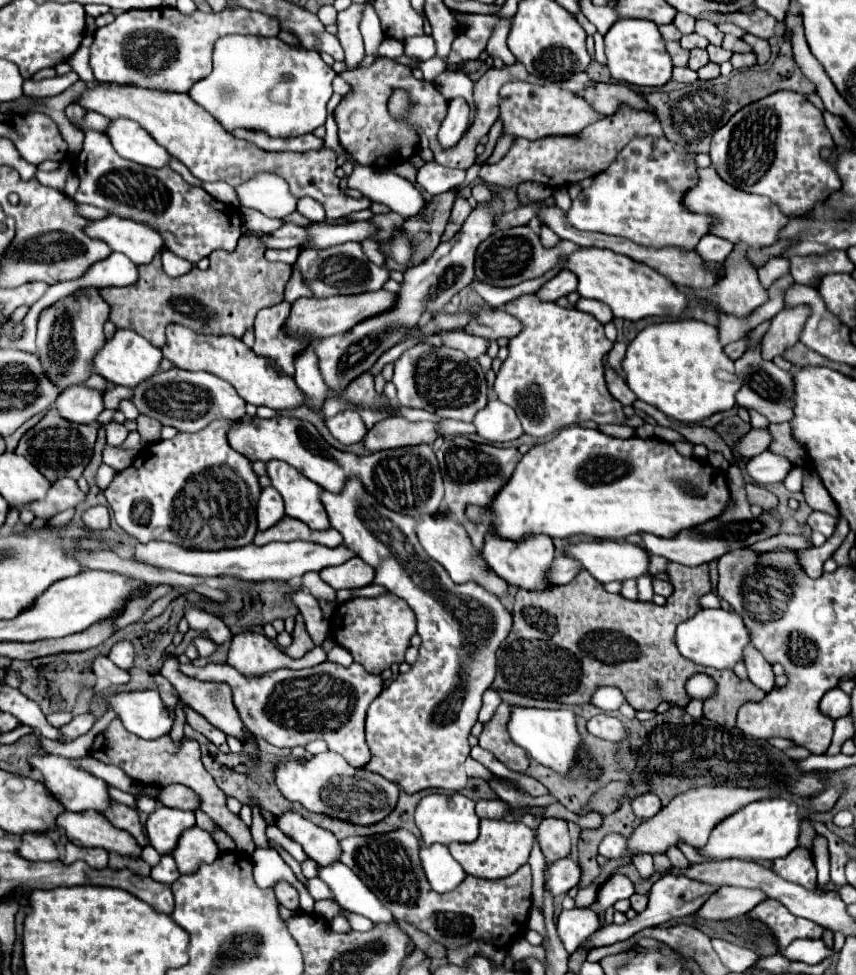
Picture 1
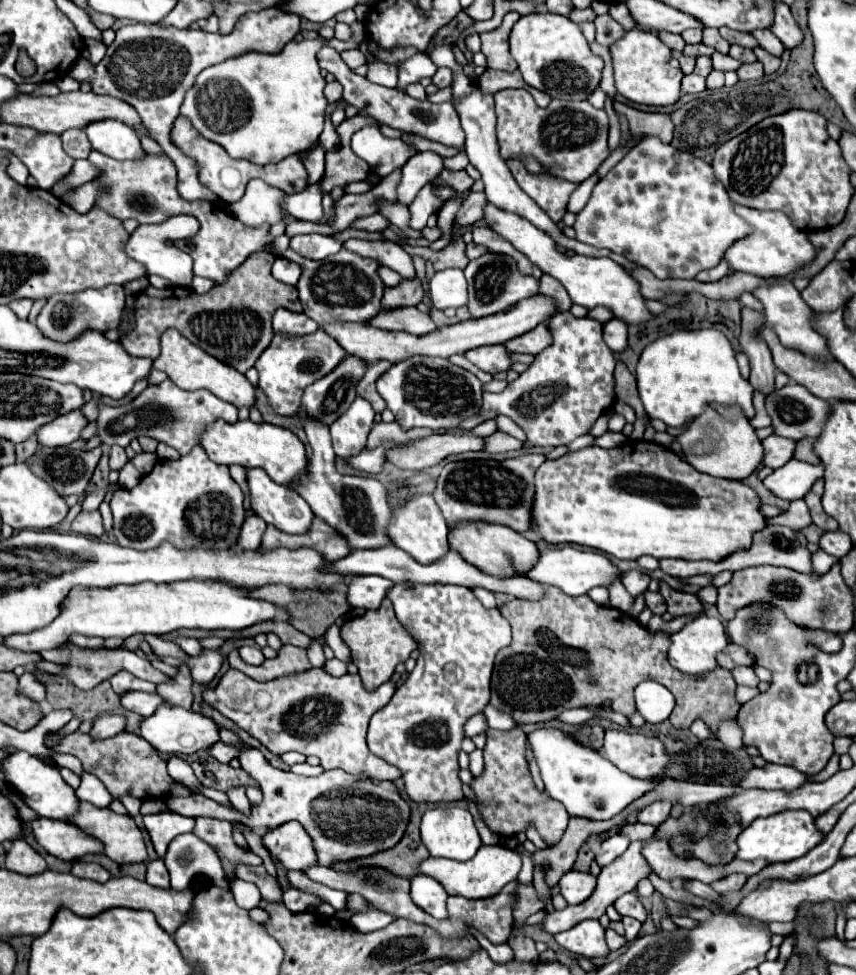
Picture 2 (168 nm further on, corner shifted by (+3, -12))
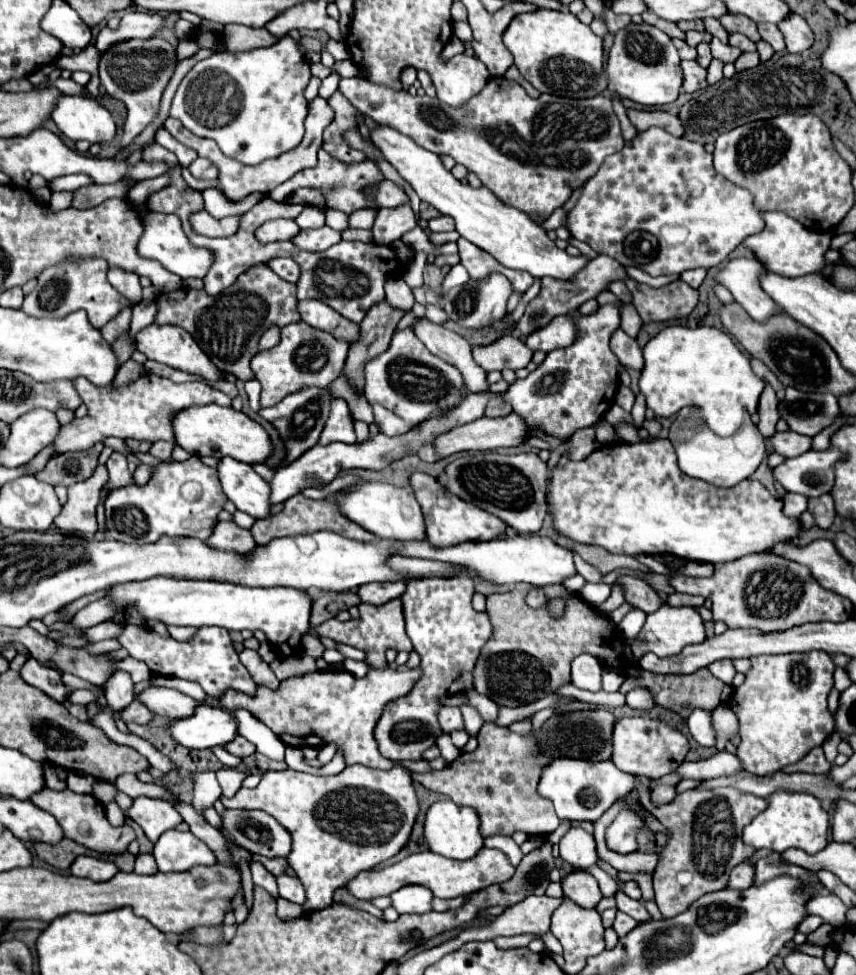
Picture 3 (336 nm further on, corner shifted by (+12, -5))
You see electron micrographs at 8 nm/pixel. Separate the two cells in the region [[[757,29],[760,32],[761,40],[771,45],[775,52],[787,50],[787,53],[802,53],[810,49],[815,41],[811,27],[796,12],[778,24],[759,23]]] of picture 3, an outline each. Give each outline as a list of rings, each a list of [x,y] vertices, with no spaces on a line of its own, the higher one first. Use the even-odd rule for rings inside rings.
[[[793,12],[784,21],[777,24],[785,39],[787,53],[798,54],[810,49],[815,41],[811,27],[803,17]]]
[[[759,23],[757,24],[757,29],[760,32],[761,40],[771,45],[775,49],[775,52],[786,50],[785,39],[782,32],[777,29],[777,24]]]

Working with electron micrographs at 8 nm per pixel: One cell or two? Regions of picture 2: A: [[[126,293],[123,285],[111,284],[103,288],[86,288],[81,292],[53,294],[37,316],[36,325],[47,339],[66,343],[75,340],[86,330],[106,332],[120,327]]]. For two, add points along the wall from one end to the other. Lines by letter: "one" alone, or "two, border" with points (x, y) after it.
A: one

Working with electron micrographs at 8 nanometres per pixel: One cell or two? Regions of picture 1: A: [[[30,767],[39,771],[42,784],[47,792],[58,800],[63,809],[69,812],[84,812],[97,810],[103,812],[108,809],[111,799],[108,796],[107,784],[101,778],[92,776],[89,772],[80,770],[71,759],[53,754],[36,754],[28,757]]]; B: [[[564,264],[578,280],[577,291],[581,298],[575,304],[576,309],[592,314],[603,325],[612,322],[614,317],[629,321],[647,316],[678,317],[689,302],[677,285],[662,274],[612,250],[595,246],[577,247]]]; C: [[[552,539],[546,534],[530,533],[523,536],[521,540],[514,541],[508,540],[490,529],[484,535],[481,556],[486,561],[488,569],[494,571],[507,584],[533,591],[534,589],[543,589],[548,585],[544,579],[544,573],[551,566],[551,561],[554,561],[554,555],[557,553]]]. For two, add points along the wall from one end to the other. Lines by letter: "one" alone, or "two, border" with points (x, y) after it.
A: one
B: two, border (581, 298), (597, 299), (605, 303), (614, 316)
C: one

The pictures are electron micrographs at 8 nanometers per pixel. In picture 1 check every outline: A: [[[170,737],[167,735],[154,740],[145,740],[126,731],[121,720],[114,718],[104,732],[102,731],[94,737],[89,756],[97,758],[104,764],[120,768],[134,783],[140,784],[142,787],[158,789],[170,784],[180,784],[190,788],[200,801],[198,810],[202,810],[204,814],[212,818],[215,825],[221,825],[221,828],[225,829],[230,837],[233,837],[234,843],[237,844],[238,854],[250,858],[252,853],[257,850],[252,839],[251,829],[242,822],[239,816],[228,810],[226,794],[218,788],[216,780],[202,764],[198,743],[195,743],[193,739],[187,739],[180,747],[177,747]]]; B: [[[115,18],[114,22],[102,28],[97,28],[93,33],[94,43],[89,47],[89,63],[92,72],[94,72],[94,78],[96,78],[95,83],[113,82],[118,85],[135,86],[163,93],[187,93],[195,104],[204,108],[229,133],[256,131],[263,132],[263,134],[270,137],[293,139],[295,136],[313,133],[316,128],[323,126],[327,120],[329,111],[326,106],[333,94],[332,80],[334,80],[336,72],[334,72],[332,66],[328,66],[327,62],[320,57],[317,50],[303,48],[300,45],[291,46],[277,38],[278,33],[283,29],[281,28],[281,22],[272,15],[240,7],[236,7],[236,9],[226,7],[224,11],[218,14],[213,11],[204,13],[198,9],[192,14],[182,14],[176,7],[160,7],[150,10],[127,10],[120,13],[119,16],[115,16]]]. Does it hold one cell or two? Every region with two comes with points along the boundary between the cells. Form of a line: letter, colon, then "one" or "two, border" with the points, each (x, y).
A: one
B: two, border (276, 37), (251, 34), (222, 36), (213, 45), (209, 72), (198, 79), (187, 93)

